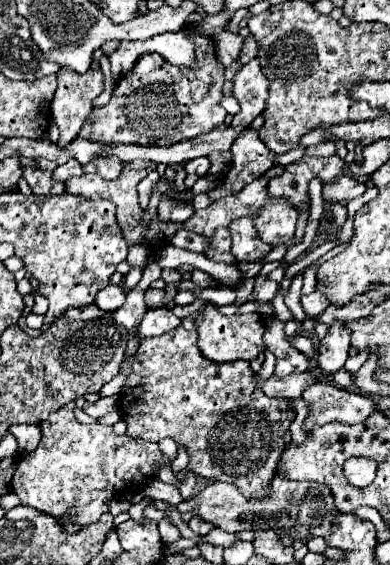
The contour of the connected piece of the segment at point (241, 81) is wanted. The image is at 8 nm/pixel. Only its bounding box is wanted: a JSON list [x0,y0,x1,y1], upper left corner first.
[230,58,268,132]

